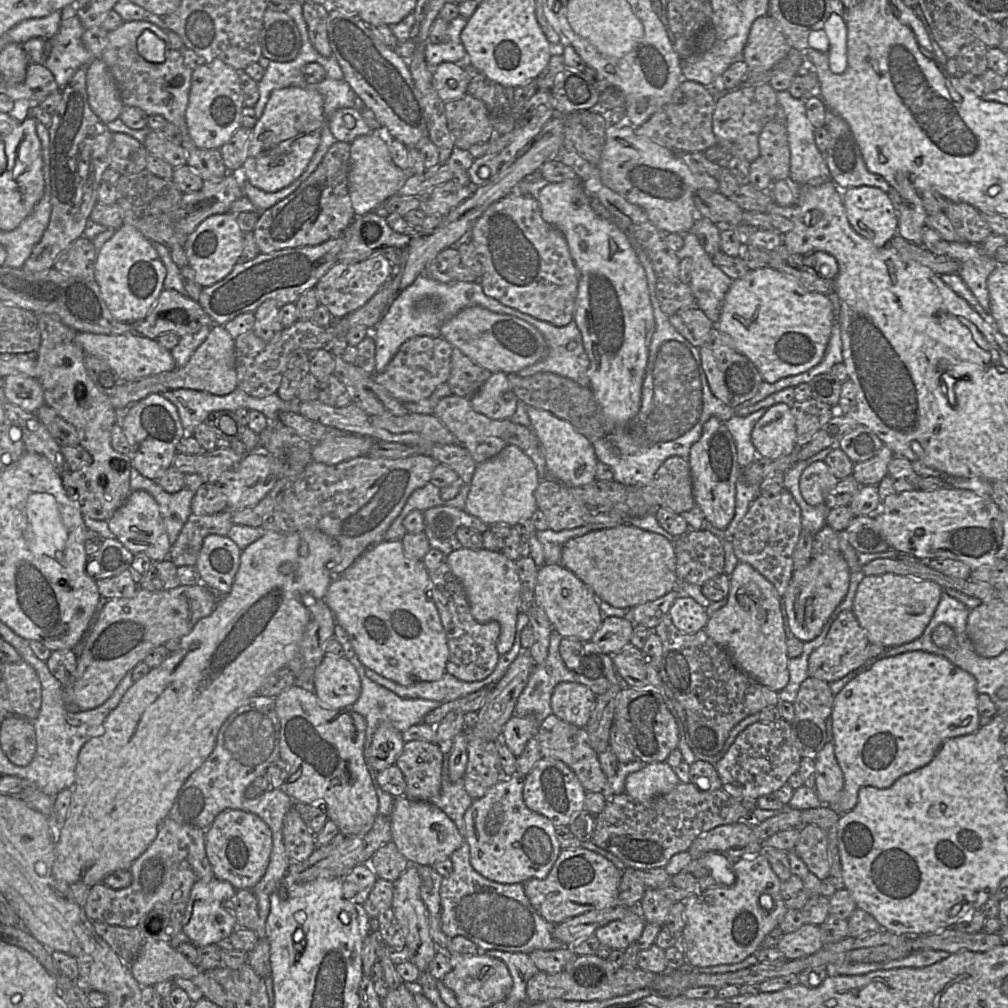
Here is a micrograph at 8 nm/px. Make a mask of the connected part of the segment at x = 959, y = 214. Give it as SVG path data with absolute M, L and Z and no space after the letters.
M948 201L943 212L960 238L968 243L981 244L992 234L980 211L970 204Z

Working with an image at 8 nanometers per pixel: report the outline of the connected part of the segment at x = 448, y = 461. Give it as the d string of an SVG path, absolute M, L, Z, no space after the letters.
M434 444L430 449L430 456L438 463L443 463L452 468L463 484L471 482L477 463L470 452L461 444Z

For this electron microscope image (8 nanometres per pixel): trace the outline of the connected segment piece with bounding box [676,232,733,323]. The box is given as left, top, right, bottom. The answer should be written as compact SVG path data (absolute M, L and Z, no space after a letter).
M693 233L681 234L684 238L682 249L676 252L679 260L692 259L689 286L699 309L713 322L719 321L724 298L732 279L712 262L698 238Z

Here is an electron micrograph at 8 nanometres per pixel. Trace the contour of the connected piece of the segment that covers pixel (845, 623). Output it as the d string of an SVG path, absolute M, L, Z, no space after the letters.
M842 611L832 623L823 643L810 654L809 676L831 683L852 672L858 672L867 662L870 644L866 631L859 624L853 611Z

